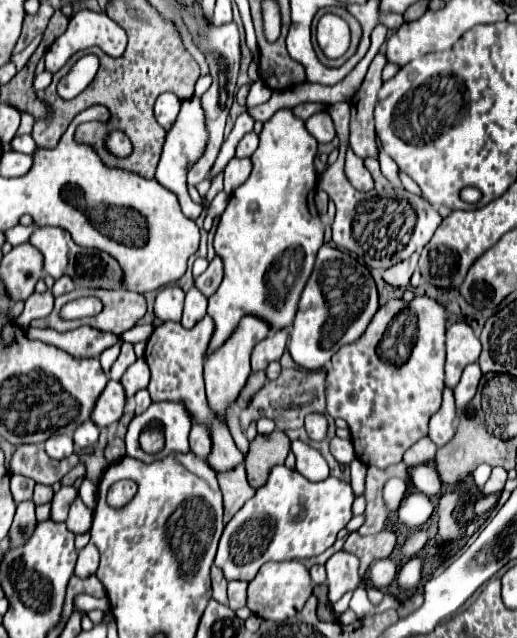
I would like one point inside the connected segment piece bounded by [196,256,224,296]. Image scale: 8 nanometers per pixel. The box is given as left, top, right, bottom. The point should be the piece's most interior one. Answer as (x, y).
(210, 280)

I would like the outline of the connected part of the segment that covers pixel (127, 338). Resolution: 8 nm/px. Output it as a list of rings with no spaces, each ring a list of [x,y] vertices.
[[[146,324],[146,326],[134,326],[134,328],[130,328],[130,330],[126,330],[120,338],[124,340],[124,342],[130,342],[130,344],[136,344],[136,342],[146,342],[148,340],[148,336],[152,334],[152,324]]]

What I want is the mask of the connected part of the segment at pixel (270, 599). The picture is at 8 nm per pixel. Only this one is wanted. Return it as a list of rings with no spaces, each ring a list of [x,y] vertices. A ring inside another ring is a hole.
[[[300,560],[270,562],[264,564],[256,578],[248,584],[248,608],[264,620],[282,622],[296,616],[304,608],[306,600],[312,596],[312,588],[314,584],[310,580],[310,572]]]

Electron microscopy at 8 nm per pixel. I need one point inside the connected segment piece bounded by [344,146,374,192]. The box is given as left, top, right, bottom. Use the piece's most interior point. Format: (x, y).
(357, 174)

